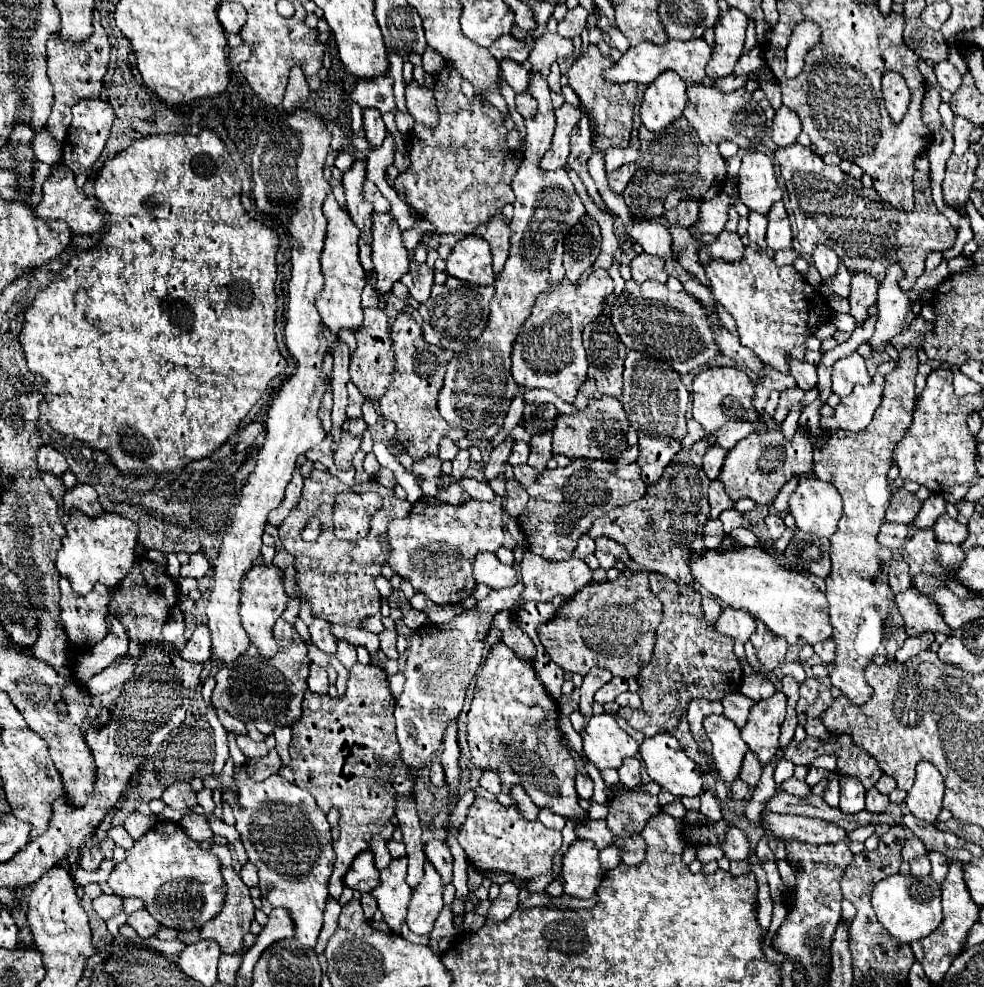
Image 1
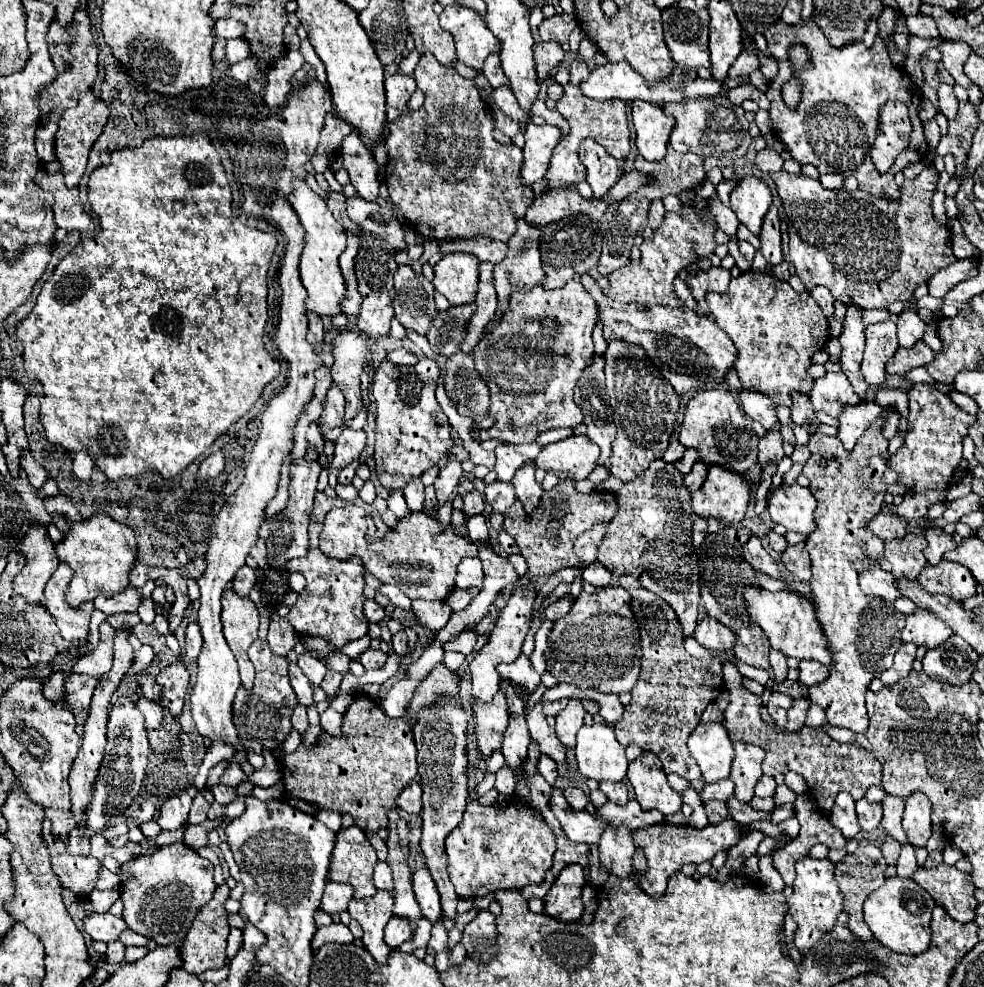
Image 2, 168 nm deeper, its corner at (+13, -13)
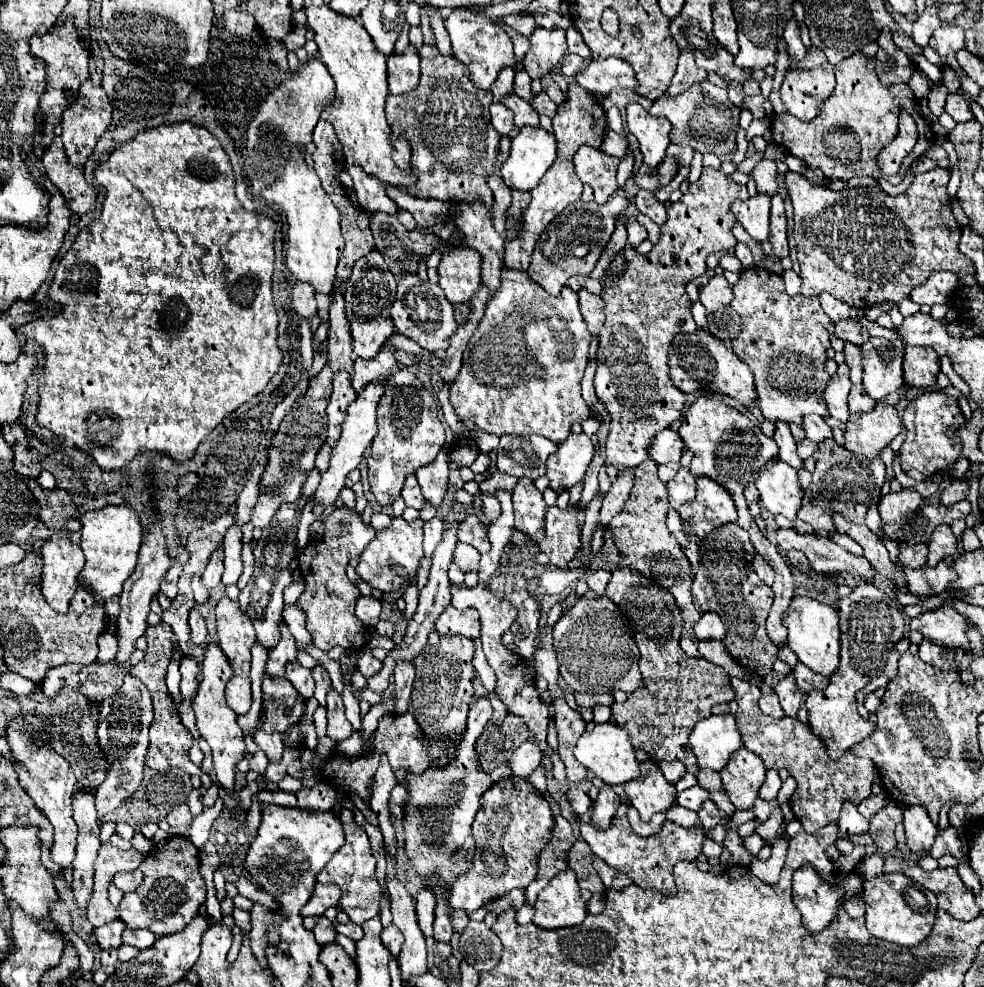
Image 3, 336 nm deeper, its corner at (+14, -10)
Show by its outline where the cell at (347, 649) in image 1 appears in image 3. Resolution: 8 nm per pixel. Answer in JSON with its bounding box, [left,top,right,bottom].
[326,688,352,744]

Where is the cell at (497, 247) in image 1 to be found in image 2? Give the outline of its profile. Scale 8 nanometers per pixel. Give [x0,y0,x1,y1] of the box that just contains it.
[461,261,497,353]

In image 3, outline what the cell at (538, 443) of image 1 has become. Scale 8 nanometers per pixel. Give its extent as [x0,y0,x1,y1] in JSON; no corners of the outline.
[512,478,546,542]

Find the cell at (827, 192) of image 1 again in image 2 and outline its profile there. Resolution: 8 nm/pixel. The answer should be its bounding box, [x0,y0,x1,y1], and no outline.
[771,169,955,309]

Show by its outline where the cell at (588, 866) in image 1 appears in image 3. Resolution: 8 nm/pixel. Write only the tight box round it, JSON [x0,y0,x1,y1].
[532,870,588,930]

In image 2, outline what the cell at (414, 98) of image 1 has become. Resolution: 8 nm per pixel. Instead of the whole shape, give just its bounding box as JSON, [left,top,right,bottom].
[385,75,417,113]

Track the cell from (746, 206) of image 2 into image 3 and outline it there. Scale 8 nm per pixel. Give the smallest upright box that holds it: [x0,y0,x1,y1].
[732,194,770,242]

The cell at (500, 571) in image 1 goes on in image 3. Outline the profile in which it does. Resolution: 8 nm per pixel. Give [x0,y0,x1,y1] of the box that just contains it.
[454,544,480,570]

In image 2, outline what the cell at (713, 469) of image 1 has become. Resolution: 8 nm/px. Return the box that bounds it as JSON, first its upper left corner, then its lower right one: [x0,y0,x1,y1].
[685,461,707,491]

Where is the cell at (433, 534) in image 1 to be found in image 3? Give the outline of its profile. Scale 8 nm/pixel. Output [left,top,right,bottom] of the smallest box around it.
[356,518,424,592]

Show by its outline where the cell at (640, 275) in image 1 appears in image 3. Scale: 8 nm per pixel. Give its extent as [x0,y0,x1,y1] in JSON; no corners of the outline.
[594,166,748,468]

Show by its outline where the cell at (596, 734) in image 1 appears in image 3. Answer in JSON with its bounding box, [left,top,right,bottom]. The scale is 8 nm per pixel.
[574,724,640,786]

